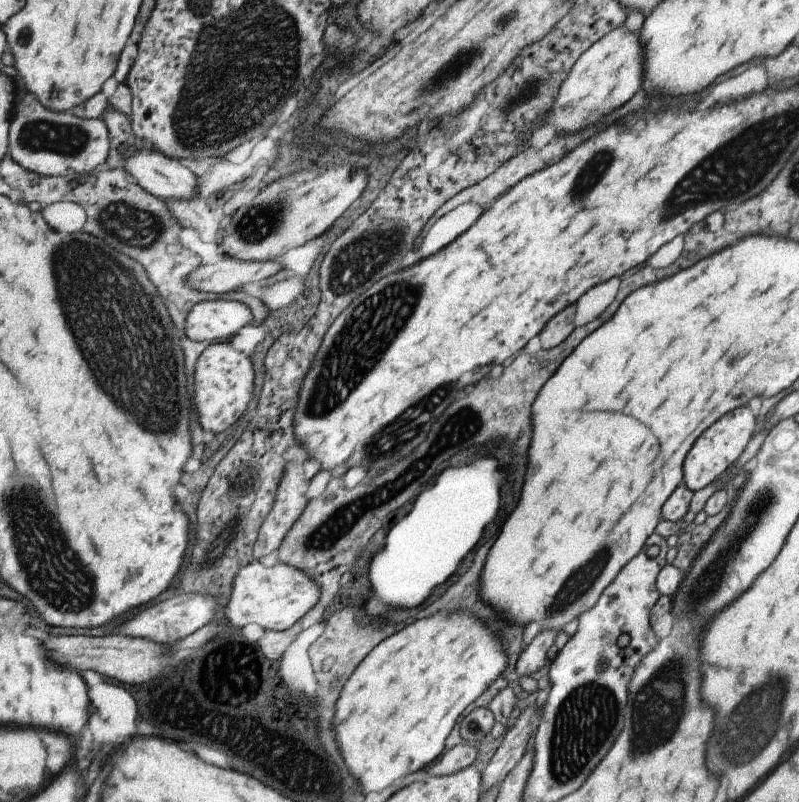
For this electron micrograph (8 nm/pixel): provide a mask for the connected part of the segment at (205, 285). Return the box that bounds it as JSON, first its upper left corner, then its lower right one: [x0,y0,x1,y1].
[185,258,282,293]

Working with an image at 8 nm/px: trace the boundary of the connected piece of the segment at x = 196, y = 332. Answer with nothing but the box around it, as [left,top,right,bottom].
[184,300,253,342]

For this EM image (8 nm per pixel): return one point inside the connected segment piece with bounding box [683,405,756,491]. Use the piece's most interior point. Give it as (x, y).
(720, 445)

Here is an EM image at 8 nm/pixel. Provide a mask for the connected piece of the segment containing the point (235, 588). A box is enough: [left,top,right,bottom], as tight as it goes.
[222,560,320,631]

